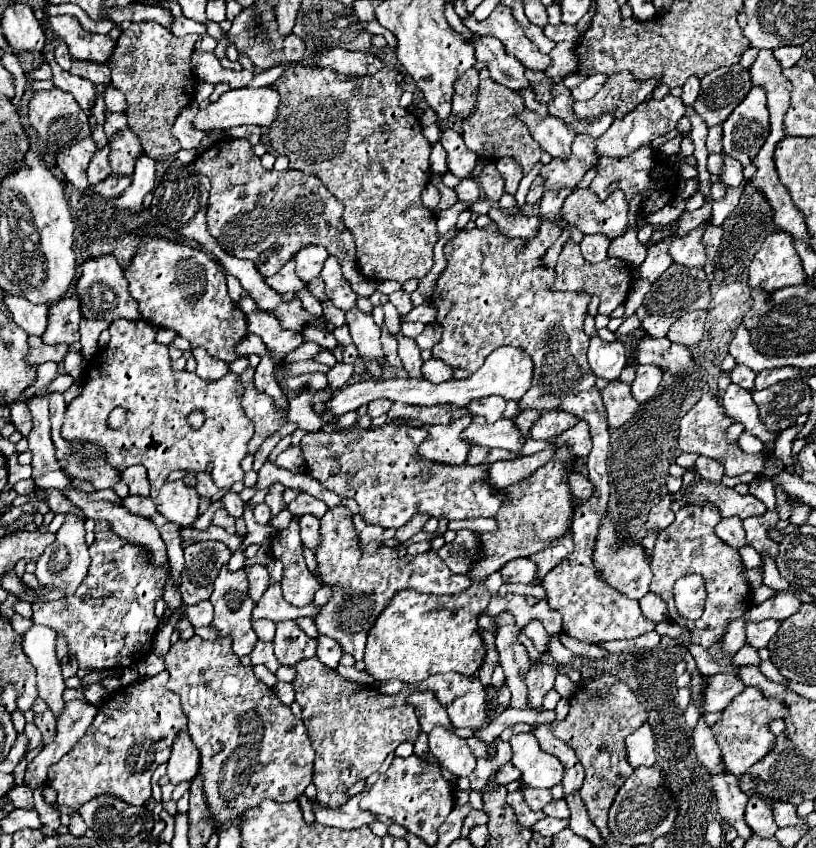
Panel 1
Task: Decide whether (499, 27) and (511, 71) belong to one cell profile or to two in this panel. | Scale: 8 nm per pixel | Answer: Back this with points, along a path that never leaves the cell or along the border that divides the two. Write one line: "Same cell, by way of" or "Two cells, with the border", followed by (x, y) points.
Two cells, with the border (471, 32), (476, 32), (480, 35), (491, 35), (499, 39), (504, 46), (505, 52), (518, 59), (527, 70)

